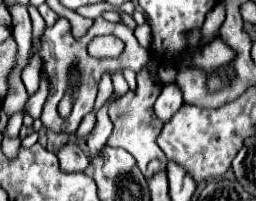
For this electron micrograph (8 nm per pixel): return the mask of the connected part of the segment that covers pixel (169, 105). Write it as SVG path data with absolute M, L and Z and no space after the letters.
M171 83L171 85L163 85L161 89L161 95L155 103L155 113L161 121L169 121L183 105L183 91L177 83Z

